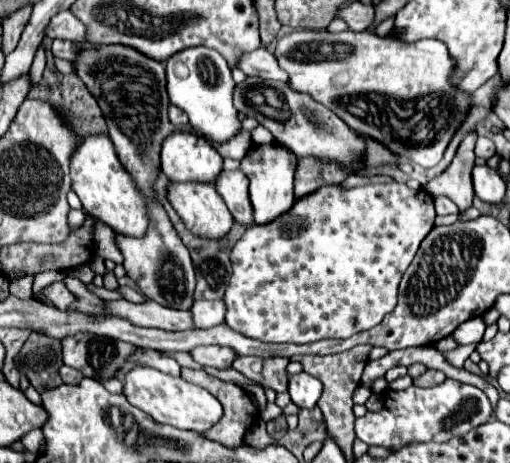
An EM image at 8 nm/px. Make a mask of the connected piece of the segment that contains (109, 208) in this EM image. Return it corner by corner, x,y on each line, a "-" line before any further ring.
87,134
83,142
71,154
71,180
73,190
79,196
83,210
111,226
119,234
143,236
147,230
147,208
145,200
135,188
131,174
119,162
113,142
107,134

